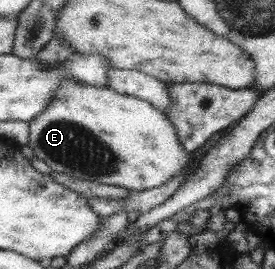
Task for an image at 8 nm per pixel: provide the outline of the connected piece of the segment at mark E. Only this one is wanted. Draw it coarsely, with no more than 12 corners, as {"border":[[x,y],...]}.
{"border":[[68,75],[31,124],[53,171],[144,191],[190,168],[146,99]]}

